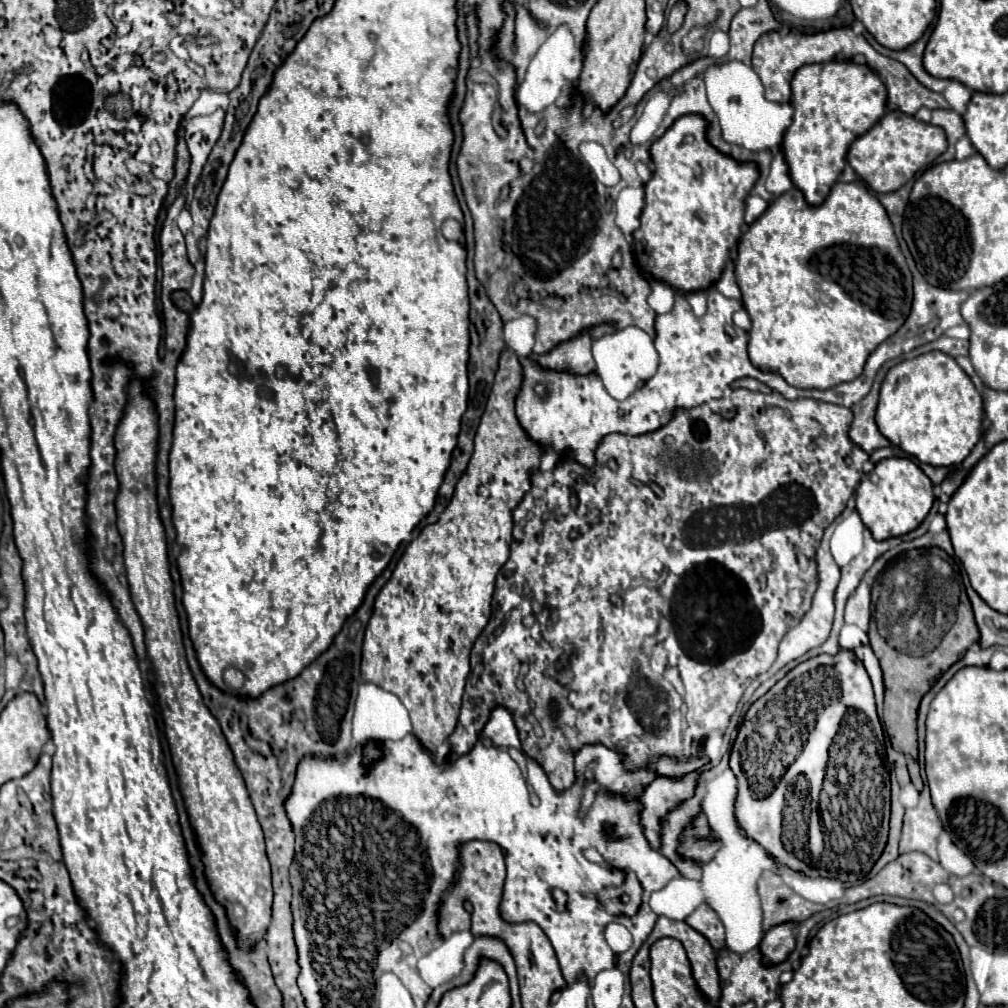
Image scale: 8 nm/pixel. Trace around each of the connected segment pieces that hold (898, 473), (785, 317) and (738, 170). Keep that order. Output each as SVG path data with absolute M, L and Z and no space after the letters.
M887 458L881 460L873 472L869 472L857 486L857 512L863 524L871 530L875 540L887 540L903 536L915 530L933 506L933 484L925 472L909 458Z
M837 182L821 206L809 206L801 190L777 196L747 228L735 262L743 306L751 316L749 358L753 366L781 374L791 386L827 390L855 380L869 354L905 322L913 290L891 220L875 194L855 182Z
M687 114L675 120L673 126L653 142L651 160L655 164L655 172L653 178L645 184L645 208L641 212L641 226L633 232L633 258L641 276L661 280L683 294L707 290L719 280L729 260L731 248L737 244L741 234L745 212L743 198L751 192L759 178L755 164L739 164L709 146L705 140L705 128L705 118Z

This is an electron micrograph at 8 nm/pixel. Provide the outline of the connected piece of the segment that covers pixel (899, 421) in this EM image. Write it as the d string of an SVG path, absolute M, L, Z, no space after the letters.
M943 352L921 354L895 364L881 386L875 422L879 432L909 456L931 466L959 466L983 436L983 398L961 366Z

